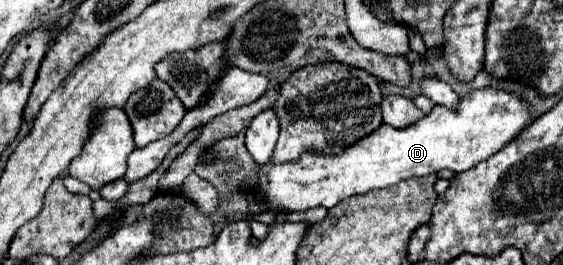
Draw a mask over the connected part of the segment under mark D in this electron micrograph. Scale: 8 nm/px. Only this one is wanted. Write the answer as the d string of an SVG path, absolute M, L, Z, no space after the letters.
M491 87L475 89L459 99L457 109L435 105L425 117L405 129L395 129L383 123L369 133L369 137L347 145L341 153L331 157L309 151L293 163L271 163L267 181L261 181L259 171L251 171L249 175L259 179L257 185L243 187L241 183L235 183L235 189L245 201L259 201L265 205L265 211L275 215L319 206L331 209L345 197L367 193L371 189L385 189L411 177L423 177L441 169L451 169L455 173L467 171L475 163L493 157L531 123L533 111L529 103L515 93Z

